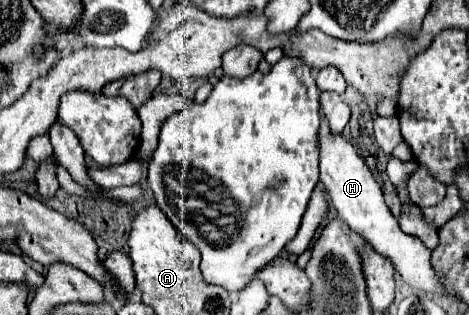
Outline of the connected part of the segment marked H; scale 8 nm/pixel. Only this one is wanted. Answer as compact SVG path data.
M321 114L321 126L317 134L317 148L319 148L319 180L327 188L327 194L331 196L331 202L335 204L339 216L357 232L361 234L381 256L387 256L395 270L401 274L405 284L423 290L427 294L447 294L449 292L441 286L439 272L431 266L431 250L425 248L417 238L407 236L393 214L389 212L381 186L375 182L371 170L367 168L365 160L357 154L353 144L343 134L333 134L329 130L327 120Z

